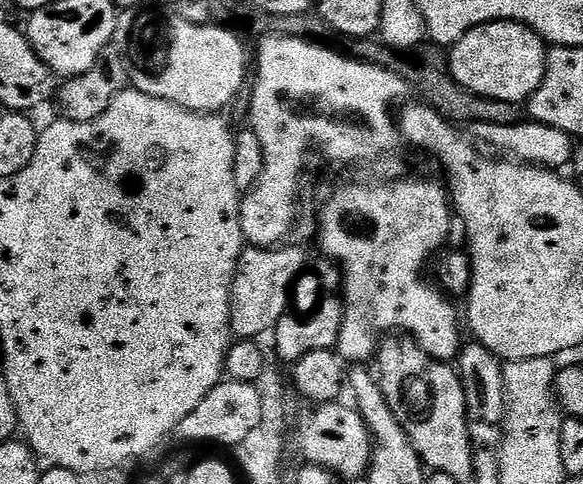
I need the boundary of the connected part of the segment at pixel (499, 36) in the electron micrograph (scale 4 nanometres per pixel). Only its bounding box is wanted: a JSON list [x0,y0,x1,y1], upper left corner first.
[448,20,548,105]

